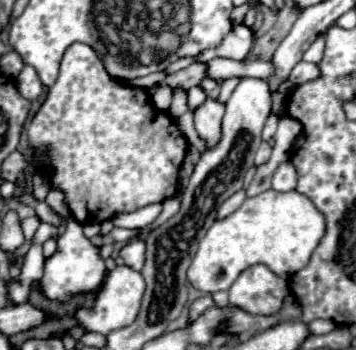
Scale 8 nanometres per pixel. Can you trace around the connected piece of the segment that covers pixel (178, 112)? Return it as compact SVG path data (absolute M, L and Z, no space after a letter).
M174 88L176 90L176 94L172 96L172 106L170 106L170 114L174 116L174 118L178 118L178 116L182 116L184 112L188 112L188 90L184 90L184 88Z

